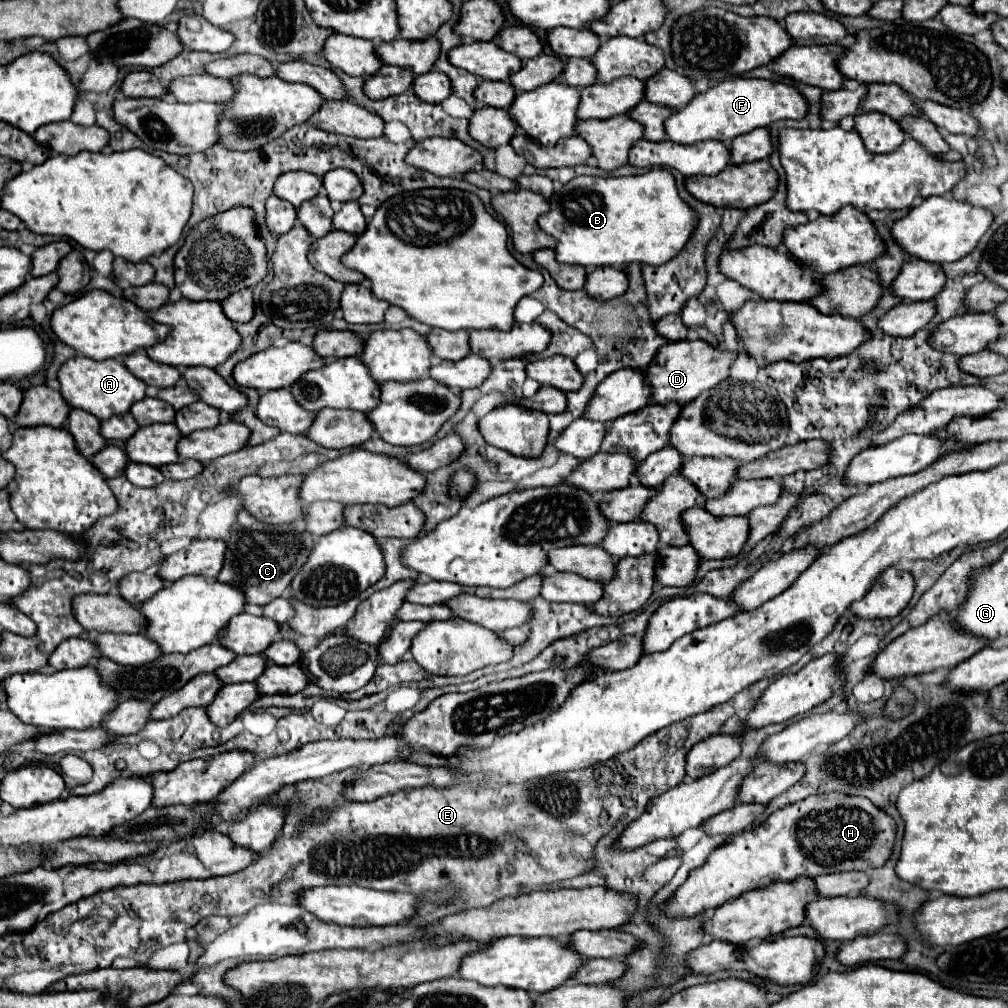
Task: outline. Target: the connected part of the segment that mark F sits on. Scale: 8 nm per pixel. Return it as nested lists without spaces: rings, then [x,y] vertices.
[[[730,78],[718,86],[702,92],[686,108],[678,110],[666,120],[668,138],[698,138],[702,140],[734,140],[760,126],[770,126],[782,118],[804,118],[808,114],[808,102],[790,84],[760,80],[760,78]]]

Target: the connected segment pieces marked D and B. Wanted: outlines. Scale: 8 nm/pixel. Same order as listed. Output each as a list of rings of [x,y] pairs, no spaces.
[[[680,340],[680,342],[668,342],[658,350],[658,356],[650,362],[646,376],[650,376],[650,384],[654,388],[652,392],[652,402],[654,404],[668,404],[668,402],[678,402],[686,404],[694,398],[698,398],[704,390],[714,388],[718,382],[730,376],[730,366],[736,360],[736,352],[726,352],[720,350],[704,340]]]
[[[656,168],[640,176],[624,176],[624,178],[598,178],[598,176],[578,176],[568,184],[556,188],[550,200],[550,212],[540,216],[540,228],[558,240],[556,260],[564,264],[580,264],[580,266],[618,266],[618,264],[666,264],[670,262],[698,226],[698,214],[692,206],[688,206],[676,188],[674,176]]]

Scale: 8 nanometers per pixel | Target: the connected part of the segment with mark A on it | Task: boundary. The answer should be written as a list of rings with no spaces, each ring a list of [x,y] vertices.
[[[74,356],[60,368],[58,380],[60,380],[60,392],[64,400],[70,402],[72,408],[92,412],[100,420],[106,420],[116,414],[126,414],[130,412],[134,402],[146,398],[146,384],[118,360],[94,362],[86,356]]]

